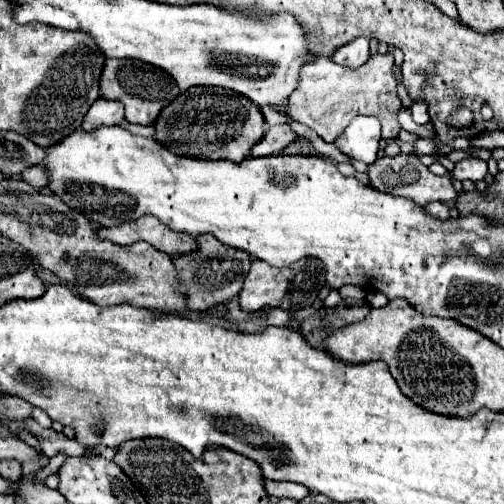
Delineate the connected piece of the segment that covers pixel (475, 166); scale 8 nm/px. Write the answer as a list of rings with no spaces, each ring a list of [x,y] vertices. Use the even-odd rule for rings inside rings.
[[[464,157],[462,161],[456,163],[456,167],[454,167],[454,171],[450,175],[454,179],[460,179],[460,181],[464,181],[464,179],[480,181],[480,179],[486,177],[486,173],[488,173],[488,165],[486,165],[484,159],[480,159],[480,157]]]

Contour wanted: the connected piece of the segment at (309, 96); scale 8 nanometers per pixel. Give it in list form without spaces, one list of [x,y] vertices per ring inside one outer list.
[[[374,53],[362,67],[356,69],[338,65],[328,57],[312,57],[300,75],[296,91],[288,99],[286,111],[290,117],[316,131],[328,143],[334,141],[358,115],[372,115],[380,119],[382,139],[396,139],[400,131],[398,113],[402,109],[402,101],[396,93],[396,77],[392,69],[392,53]]]

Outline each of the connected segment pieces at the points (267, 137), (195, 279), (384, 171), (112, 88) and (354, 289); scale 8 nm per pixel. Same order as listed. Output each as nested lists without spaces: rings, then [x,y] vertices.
[[[288,123],[284,125],[274,125],[274,127],[268,127],[262,141],[258,141],[250,155],[252,157],[266,157],[266,155],[276,155],[280,153],[284,147],[288,147],[292,141],[296,139],[296,133],[292,135],[292,127]]]
[[[208,233],[198,235],[196,241],[198,241],[198,249],[188,255],[176,257],[174,263],[178,269],[178,277],[182,281],[182,291],[188,293],[190,297],[188,307],[192,311],[204,311],[216,303],[226,303],[240,293],[244,285],[244,277],[250,271],[250,255],[246,251],[220,243],[214,235]]]
[[[396,155],[396,157],[380,157],[376,159],[370,169],[368,169],[368,177],[370,177],[370,185],[378,191],[384,193],[392,193],[398,197],[406,197],[410,201],[414,201],[418,207],[424,207],[430,201],[452,201],[456,197],[460,197],[460,191],[454,189],[452,179],[446,177],[438,177],[434,173],[430,173],[430,169],[426,165],[422,165],[420,157],[416,155]]]
[[[106,59],[100,85],[102,85],[100,95],[104,99],[122,101],[126,107],[126,121],[138,125],[152,125],[160,111],[168,103],[172,103],[180,93],[176,81],[164,69],[136,59]]]
[[[344,285],[338,289],[342,299],[346,297],[352,297],[352,299],[366,299],[366,289],[364,287],[358,287],[358,285]]]

